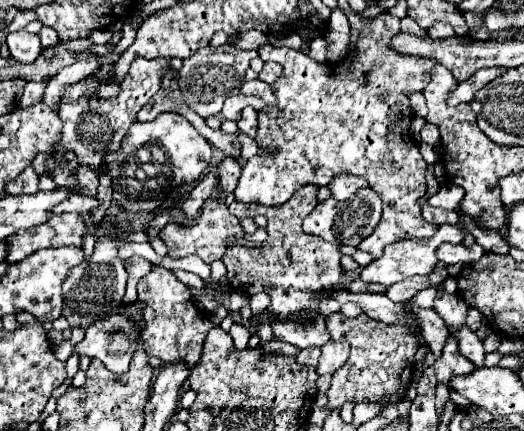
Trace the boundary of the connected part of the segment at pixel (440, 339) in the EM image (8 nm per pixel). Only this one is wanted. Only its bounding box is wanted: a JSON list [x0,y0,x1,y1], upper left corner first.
[410,306,448,358]

